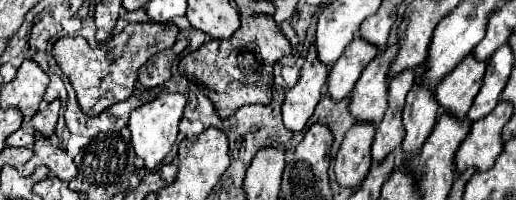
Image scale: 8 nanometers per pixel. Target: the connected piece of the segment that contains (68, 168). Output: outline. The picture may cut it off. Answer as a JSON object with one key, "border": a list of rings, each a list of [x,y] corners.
{"border":[[[35,135],[35,153],[33,157],[23,165],[23,175],[31,175],[35,167],[45,165],[49,167],[51,175],[59,177],[61,181],[71,181],[77,175],[77,167],[73,159],[59,147],[53,147],[47,137]]]}

